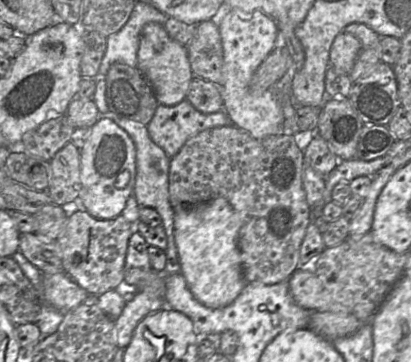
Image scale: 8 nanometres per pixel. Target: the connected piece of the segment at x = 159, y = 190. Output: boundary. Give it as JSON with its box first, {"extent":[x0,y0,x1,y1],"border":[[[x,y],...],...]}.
{"extent":[98,111,180,274],"border":[[[108,111],[98,114],[100,118],[107,118],[114,121],[122,128],[132,139],[136,149],[136,180],[133,195],[138,203],[139,208],[154,209],[162,219],[162,226],[167,237],[166,266],[165,274],[180,273],[180,264],[178,260],[177,248],[174,240],[174,210],[169,200],[169,168],[170,158],[163,149],[157,146],[149,136],[147,127],[136,121],[120,119],[116,114]]]}

